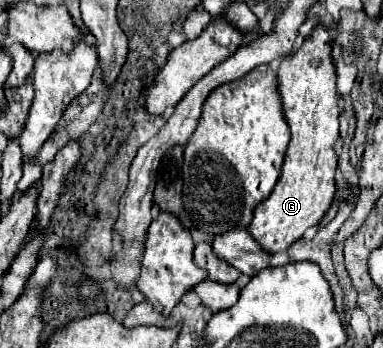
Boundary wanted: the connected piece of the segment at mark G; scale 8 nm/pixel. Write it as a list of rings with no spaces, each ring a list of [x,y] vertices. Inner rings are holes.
[[[311,32],[303,46],[279,70],[279,98],[285,120],[291,128],[291,142],[285,154],[281,176],[269,194],[253,210],[249,234],[269,254],[287,250],[307,228],[317,226],[329,210],[335,196],[337,154],[333,150],[339,138],[339,94],[335,90],[335,68],[331,58],[331,38],[327,32]]]

